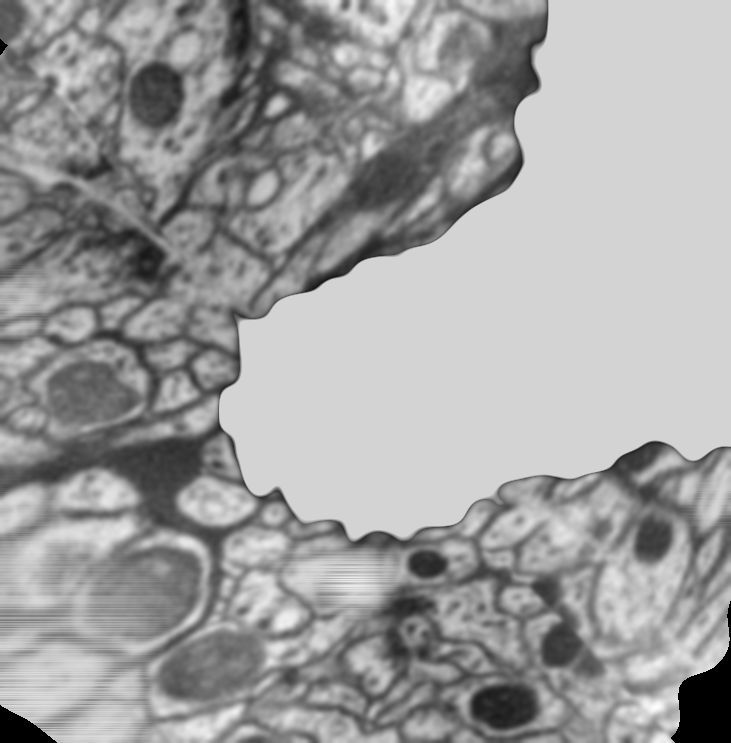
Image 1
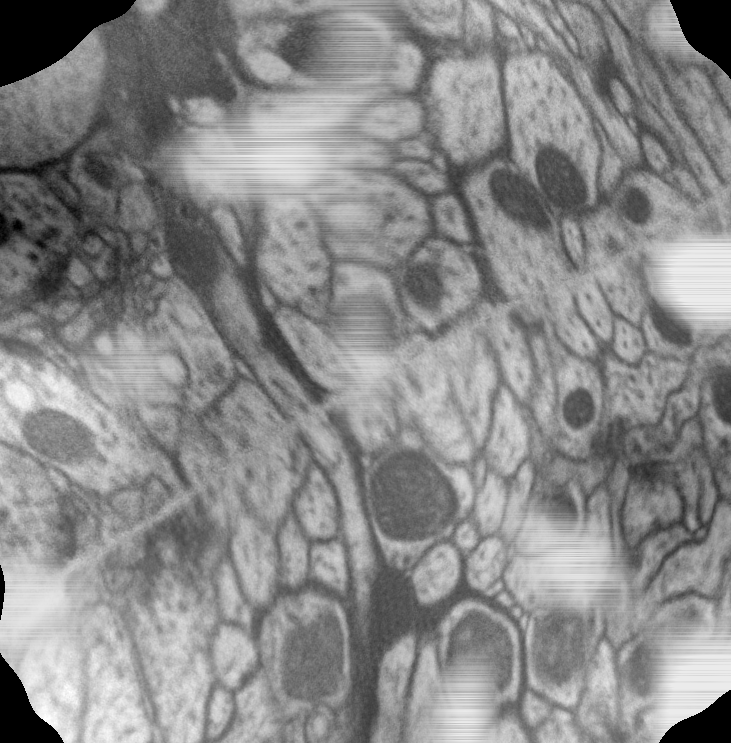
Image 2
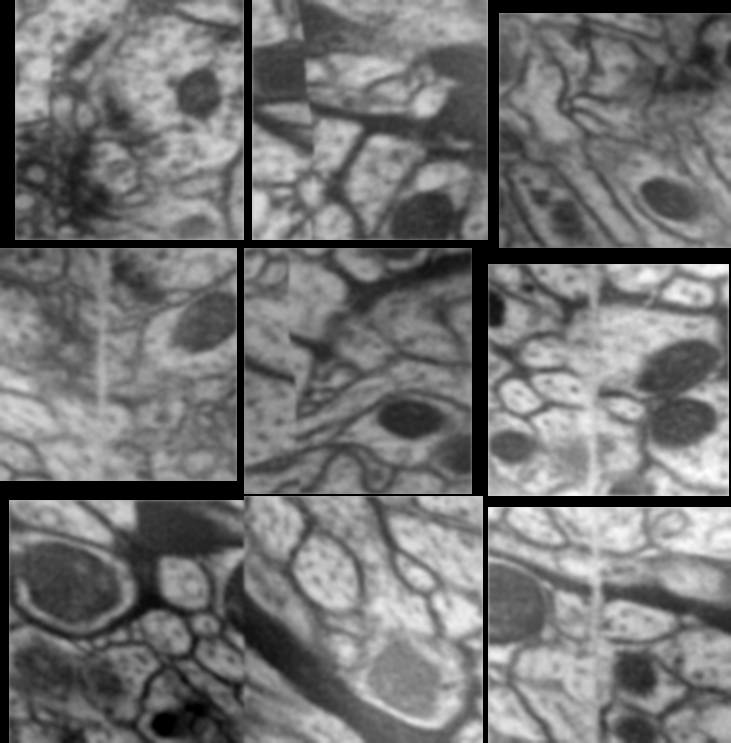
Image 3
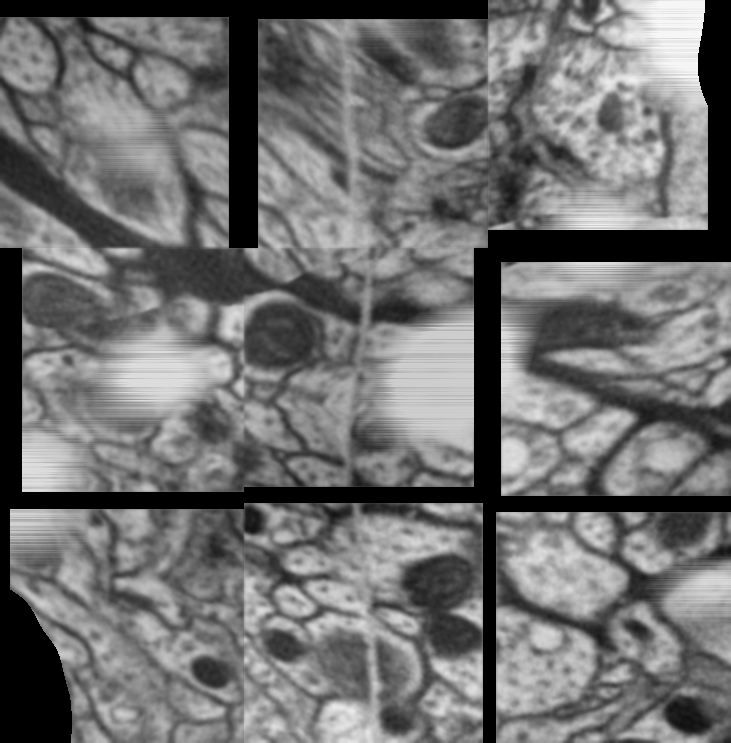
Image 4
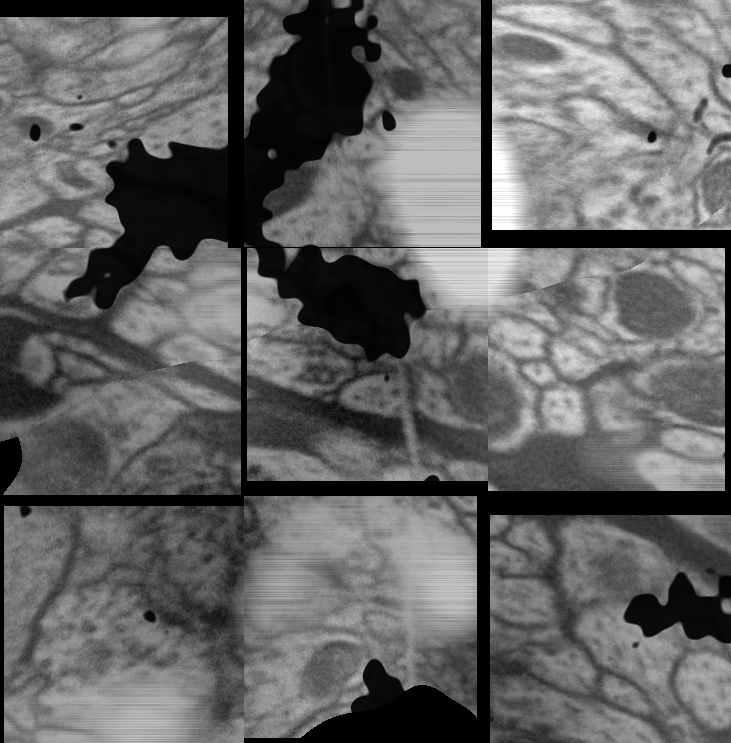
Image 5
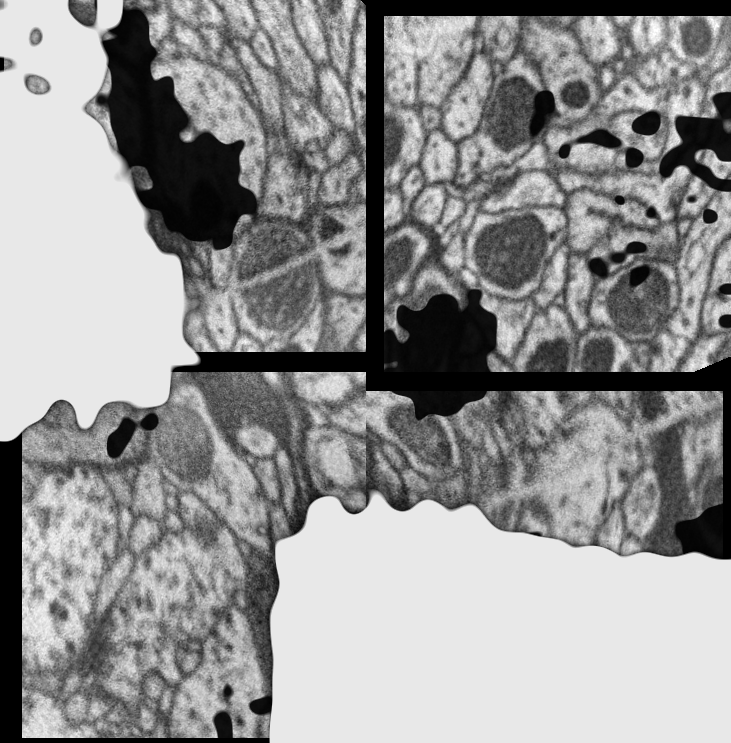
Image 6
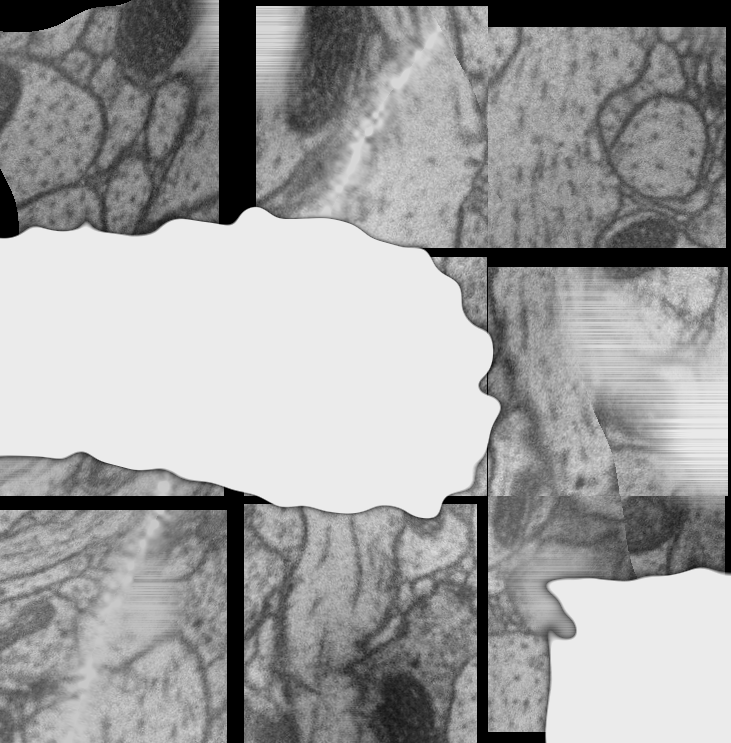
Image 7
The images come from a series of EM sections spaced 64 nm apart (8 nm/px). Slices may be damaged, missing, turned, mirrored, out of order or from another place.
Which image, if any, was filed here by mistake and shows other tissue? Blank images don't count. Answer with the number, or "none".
7

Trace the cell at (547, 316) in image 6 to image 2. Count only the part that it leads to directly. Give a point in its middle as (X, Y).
(599, 712)

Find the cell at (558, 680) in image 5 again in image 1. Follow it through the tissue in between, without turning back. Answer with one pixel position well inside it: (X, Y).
(76, 323)

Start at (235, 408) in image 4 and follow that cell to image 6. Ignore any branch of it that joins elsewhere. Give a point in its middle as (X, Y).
(516, 119)

